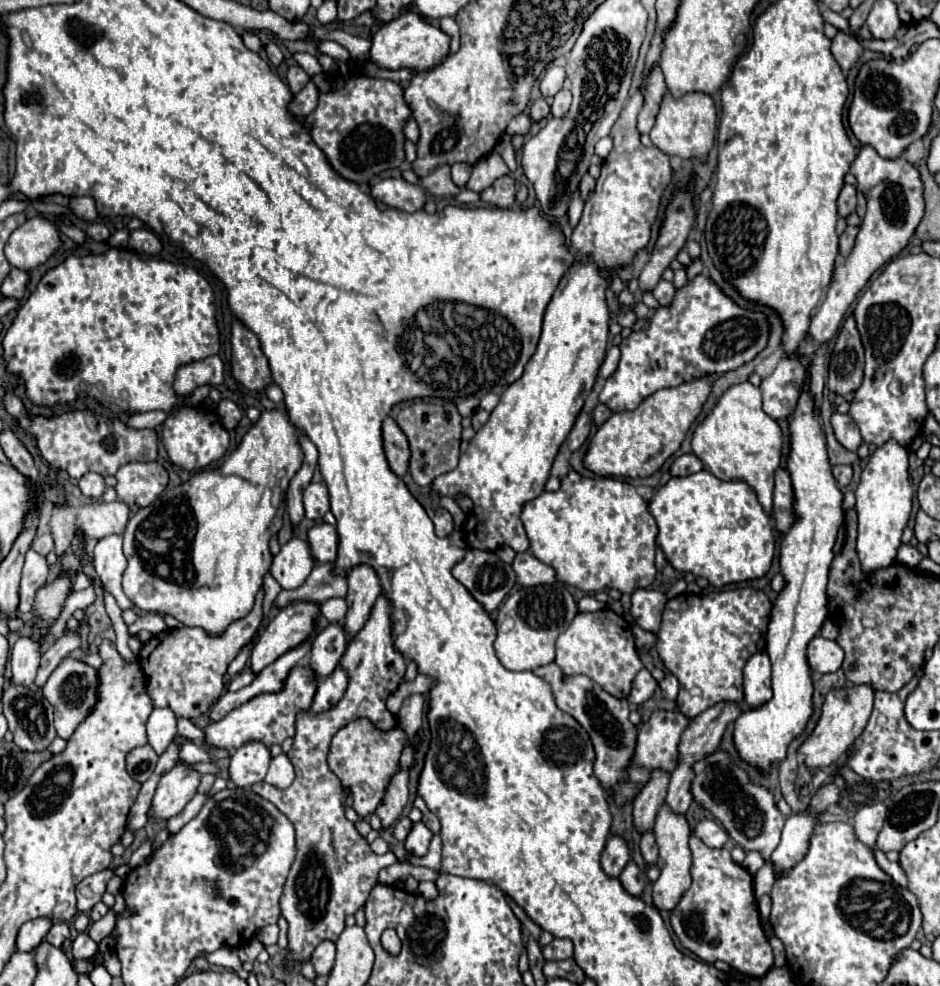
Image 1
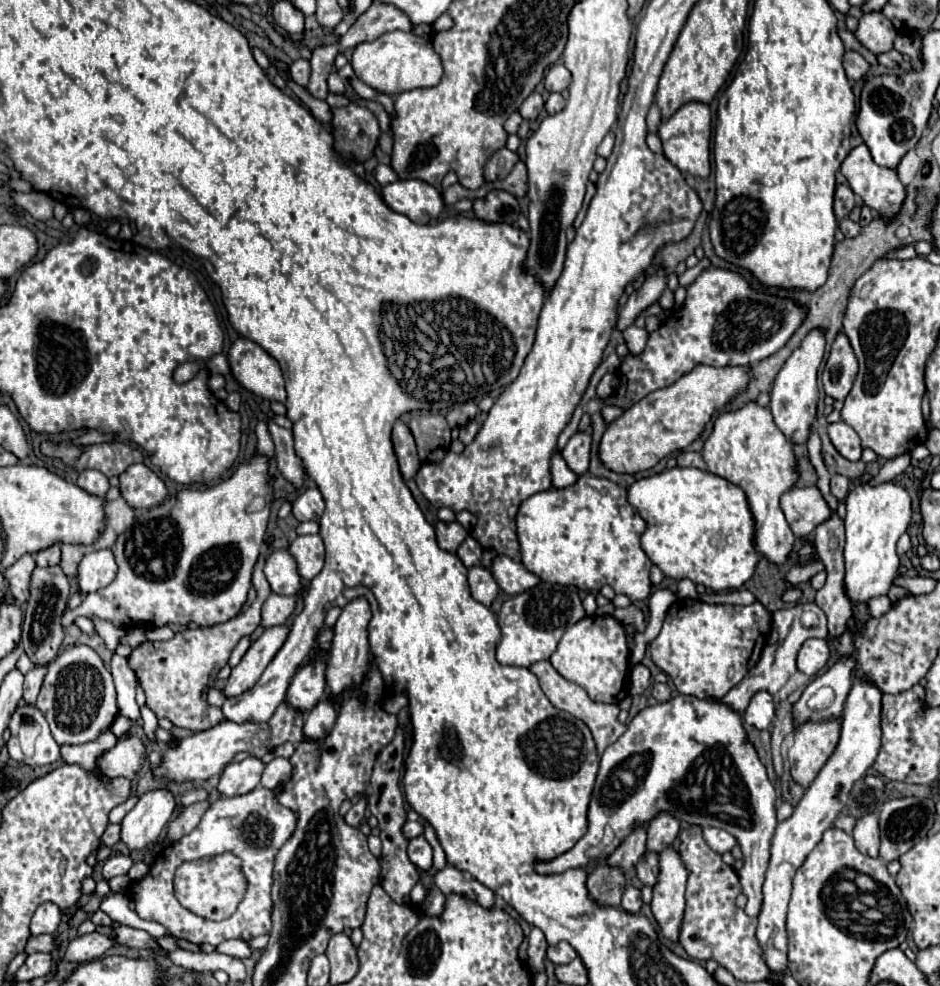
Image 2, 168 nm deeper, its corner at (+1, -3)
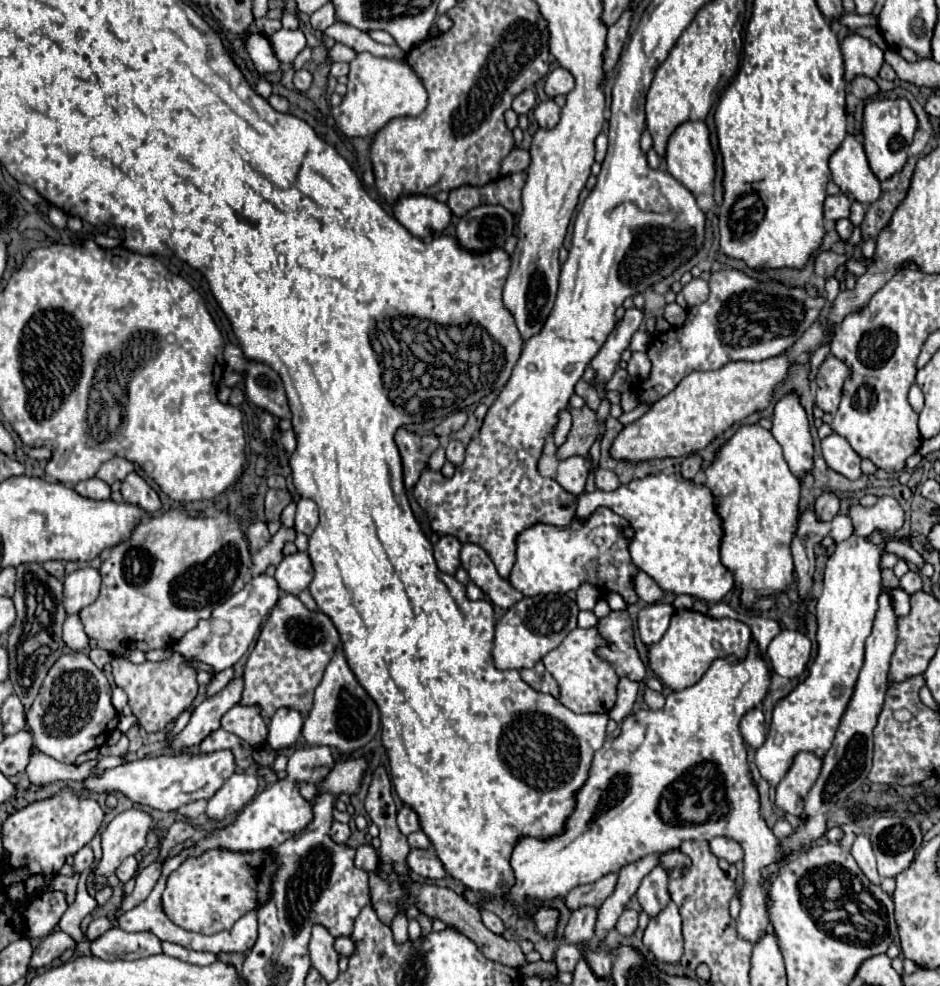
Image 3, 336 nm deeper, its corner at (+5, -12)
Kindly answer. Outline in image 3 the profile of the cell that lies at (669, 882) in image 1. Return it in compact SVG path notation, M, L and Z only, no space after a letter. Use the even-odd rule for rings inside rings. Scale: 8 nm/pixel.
M673 900L649 920L643 936L645 946L663 962L679 962L683 956L683 936L681 936L681 914Z

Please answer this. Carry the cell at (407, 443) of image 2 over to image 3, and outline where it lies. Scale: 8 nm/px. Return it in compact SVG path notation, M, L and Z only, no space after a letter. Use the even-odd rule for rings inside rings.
M399 428L395 434L395 444L397 444L397 448L401 452L401 460L403 460L405 488L411 490L415 486L415 482L419 480L421 470L427 468L429 456L439 448L439 440L435 434L419 436L419 434Z

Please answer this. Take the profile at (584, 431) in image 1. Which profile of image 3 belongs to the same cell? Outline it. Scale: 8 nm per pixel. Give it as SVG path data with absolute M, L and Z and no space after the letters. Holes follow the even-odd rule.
M571 456L565 460L559 460L559 470L557 470L557 482L571 492L573 496L579 496L585 490L585 478L587 478L587 462L583 456Z

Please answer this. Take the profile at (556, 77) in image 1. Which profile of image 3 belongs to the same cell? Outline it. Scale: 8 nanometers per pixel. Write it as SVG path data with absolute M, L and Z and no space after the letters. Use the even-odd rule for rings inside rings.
M555 68L553 72L547 74L547 82L545 82L545 94L549 98L555 98L559 94L569 94L575 88L575 80L573 76L565 70L565 68Z

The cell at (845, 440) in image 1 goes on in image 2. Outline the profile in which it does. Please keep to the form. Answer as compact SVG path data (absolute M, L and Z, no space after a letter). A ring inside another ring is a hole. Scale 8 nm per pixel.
M843 421L829 425L829 439L835 445L835 449L849 461L861 459L861 443L857 433Z

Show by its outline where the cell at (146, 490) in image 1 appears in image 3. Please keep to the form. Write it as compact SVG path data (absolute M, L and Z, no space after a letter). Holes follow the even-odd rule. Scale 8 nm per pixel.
M131 472L121 482L121 494L125 502L139 506L147 514L155 514L161 508L159 494L137 472Z

